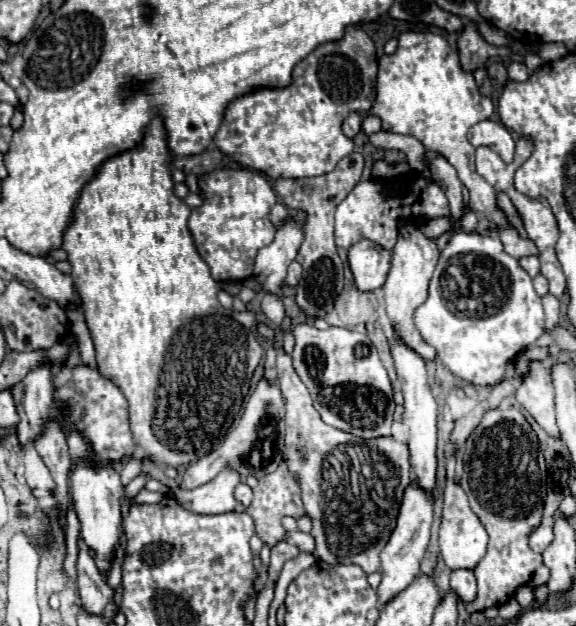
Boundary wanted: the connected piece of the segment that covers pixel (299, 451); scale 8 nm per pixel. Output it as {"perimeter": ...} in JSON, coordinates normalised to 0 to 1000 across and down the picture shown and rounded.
{"perimeter":[[[493,559],[483,562],[483,613],[497,642],[493,732],[500,741],[500,754],[507,754],[507,760],[514,760],[514,770],[521,773],[528,815],[531,815],[531,824],[542,831],[538,853],[549,863],[549,875],[542,882],[545,891],[569,901],[576,898],[622,901],[635,917],[656,914],[660,882],[688,840],[688,824],[698,805],[701,783],[715,770],[708,712],[677,696],[660,696],[653,703],[625,703],[622,696],[590,690],[587,684],[563,677],[563,671],[556,671],[556,661],[549,658],[542,645],[542,633],[535,620],[528,617],[528,610],[514,601],[514,591],[507,588],[507,569]]]}

